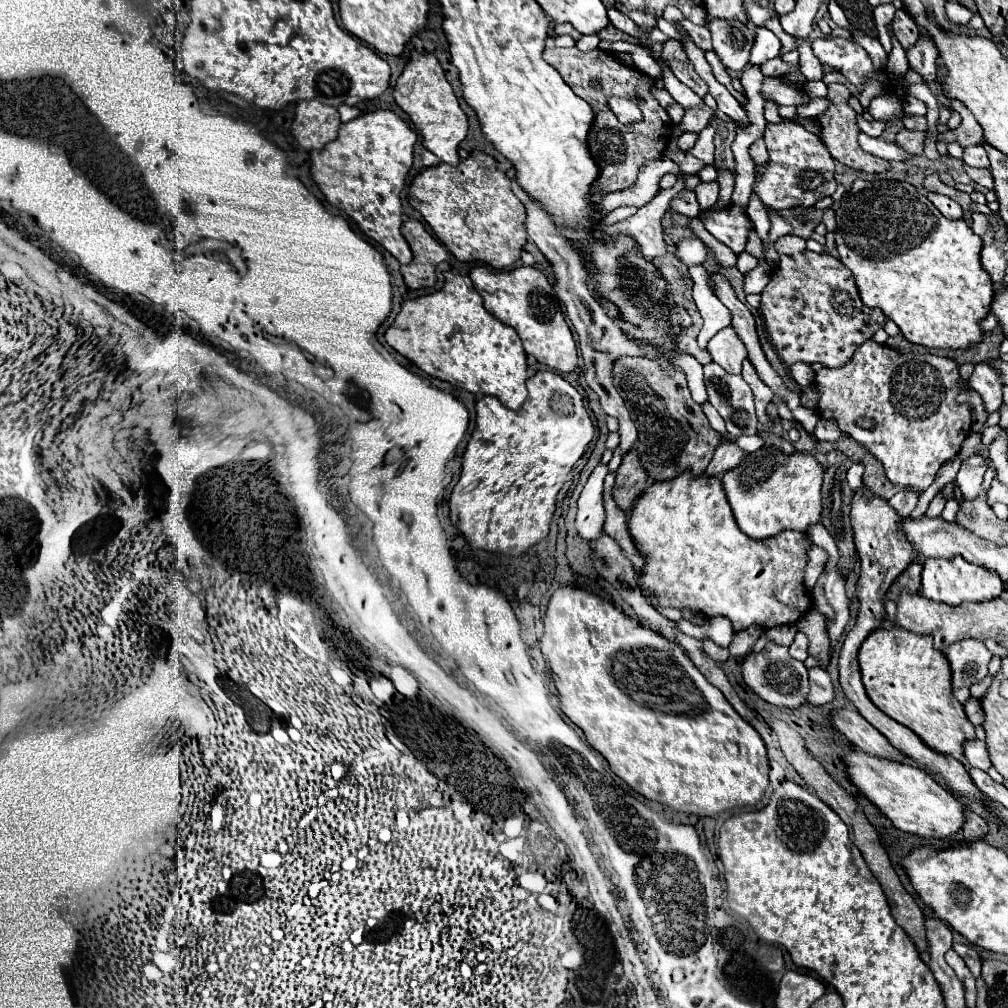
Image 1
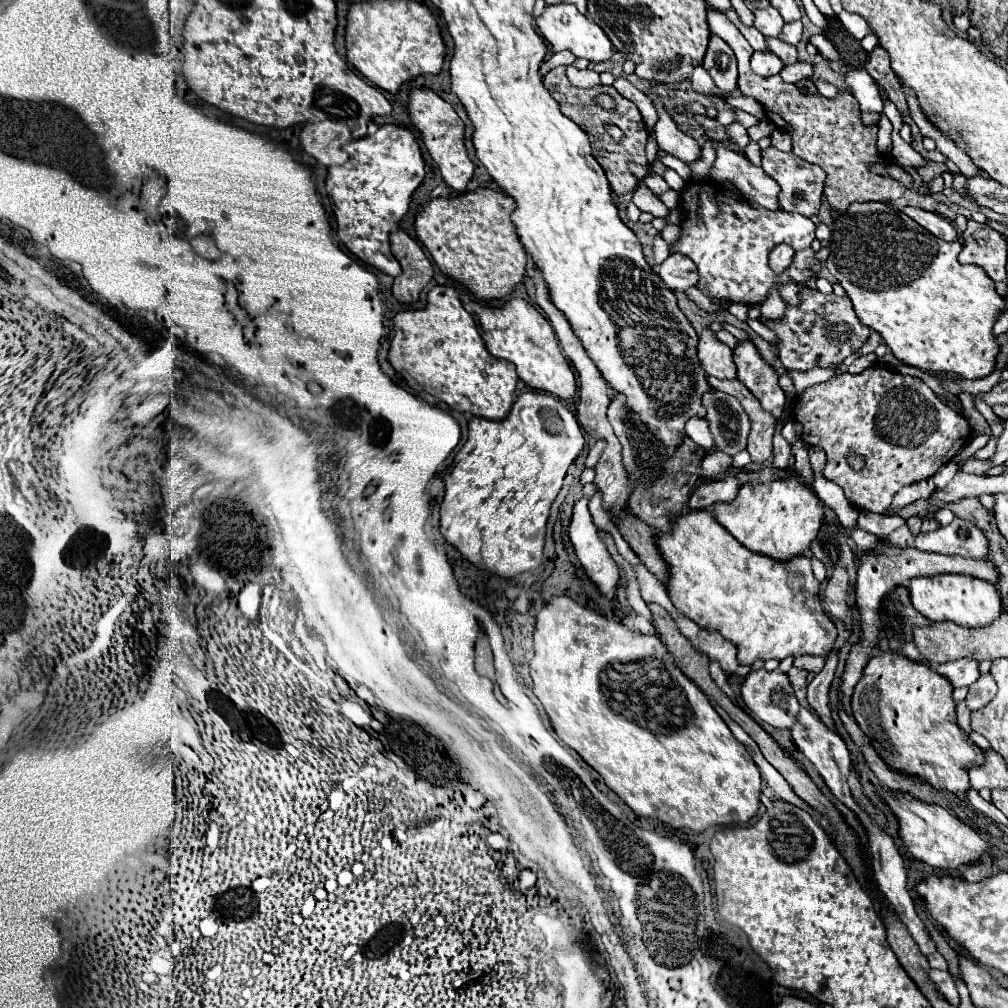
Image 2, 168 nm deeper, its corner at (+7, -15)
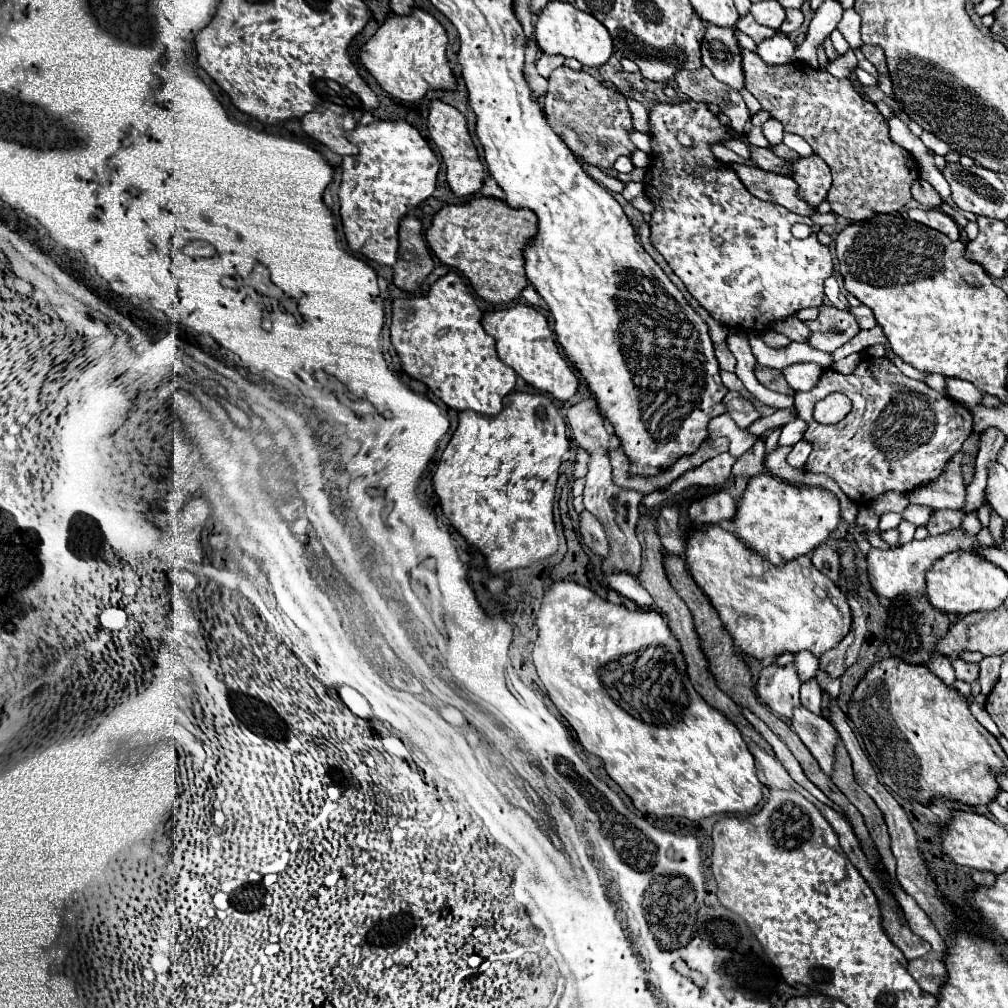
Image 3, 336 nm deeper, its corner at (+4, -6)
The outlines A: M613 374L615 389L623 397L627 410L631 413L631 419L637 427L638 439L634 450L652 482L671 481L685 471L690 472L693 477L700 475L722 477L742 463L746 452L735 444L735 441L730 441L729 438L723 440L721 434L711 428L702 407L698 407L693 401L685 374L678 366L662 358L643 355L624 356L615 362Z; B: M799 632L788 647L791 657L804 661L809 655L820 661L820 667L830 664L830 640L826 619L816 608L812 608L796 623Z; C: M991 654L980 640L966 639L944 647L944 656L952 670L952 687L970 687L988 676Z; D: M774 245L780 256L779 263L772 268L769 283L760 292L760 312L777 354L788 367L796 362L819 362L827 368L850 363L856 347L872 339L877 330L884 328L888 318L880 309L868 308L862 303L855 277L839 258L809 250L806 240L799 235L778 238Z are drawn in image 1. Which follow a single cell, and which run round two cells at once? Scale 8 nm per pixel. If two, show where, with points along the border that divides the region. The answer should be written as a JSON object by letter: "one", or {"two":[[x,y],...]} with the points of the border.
{"A":{"two":[[723,440],[712,453],[704,469],[704,474]]},"B":{"two":[[799,632],[807,638],[807,652],[809,654]]},"C":"one","D":"one"}

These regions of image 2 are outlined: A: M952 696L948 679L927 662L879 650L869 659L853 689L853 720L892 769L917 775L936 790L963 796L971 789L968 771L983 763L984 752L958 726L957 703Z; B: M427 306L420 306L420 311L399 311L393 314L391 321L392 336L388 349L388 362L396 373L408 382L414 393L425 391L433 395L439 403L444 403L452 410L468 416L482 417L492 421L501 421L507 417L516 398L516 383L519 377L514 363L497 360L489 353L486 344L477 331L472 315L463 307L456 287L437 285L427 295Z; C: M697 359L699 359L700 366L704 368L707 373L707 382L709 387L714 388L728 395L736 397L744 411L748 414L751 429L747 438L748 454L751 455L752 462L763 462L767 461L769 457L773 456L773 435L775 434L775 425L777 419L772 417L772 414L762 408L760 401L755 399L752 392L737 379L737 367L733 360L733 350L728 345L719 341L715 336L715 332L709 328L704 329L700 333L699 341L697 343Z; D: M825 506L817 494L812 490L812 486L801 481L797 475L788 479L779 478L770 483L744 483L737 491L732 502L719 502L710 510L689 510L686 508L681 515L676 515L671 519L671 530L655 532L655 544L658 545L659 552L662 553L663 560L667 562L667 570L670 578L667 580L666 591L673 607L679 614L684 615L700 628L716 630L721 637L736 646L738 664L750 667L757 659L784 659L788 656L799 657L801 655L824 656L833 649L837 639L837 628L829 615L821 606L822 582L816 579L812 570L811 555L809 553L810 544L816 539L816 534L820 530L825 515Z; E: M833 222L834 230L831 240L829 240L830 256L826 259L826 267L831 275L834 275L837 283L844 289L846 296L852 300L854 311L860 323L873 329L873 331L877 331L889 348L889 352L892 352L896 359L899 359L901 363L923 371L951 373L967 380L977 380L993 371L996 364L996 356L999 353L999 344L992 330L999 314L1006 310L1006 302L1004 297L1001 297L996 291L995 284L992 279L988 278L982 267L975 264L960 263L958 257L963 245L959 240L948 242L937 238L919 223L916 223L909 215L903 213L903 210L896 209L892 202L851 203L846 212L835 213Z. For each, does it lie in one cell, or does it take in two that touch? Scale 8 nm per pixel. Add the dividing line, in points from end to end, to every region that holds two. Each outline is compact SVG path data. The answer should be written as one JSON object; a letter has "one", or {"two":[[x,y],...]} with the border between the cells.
{"A":"one","B":"one","C":{"two":[[707,376],[715,376],[720,379],[736,378]]},"D":{"two":[[708,511],[745,548],[754,552],[780,560],[790,558],[796,554],[808,554]]},"E":"one"}

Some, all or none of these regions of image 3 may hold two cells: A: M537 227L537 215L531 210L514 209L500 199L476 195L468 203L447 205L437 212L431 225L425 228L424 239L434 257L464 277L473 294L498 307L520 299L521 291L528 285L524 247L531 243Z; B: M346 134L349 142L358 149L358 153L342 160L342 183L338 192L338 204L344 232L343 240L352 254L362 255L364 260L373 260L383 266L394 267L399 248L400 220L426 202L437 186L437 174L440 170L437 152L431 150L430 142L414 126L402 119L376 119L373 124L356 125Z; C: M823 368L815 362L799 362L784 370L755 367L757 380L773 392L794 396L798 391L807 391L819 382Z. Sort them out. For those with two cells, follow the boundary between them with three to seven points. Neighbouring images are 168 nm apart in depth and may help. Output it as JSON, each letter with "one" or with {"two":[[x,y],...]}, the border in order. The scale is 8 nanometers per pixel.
{"A":"one","B":"one","C":{"two":[[782,370],[784,379],[796,392]]}}

